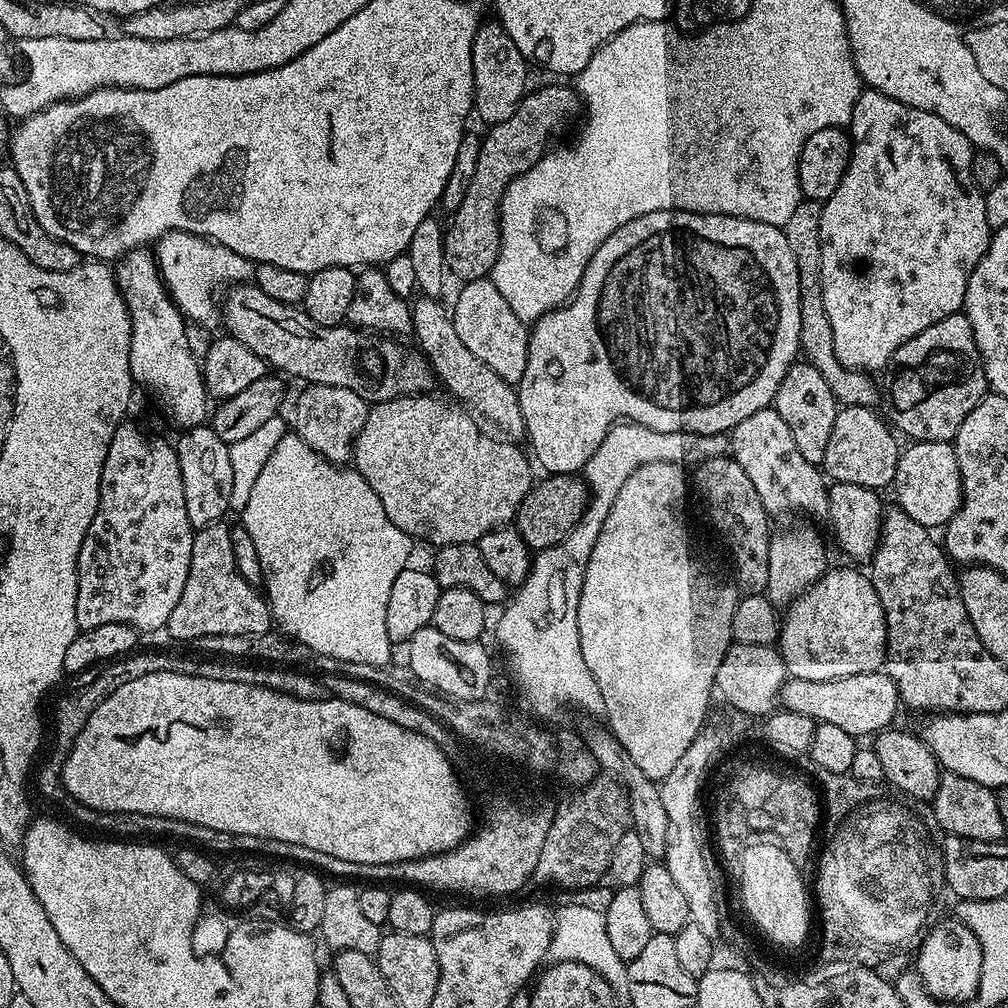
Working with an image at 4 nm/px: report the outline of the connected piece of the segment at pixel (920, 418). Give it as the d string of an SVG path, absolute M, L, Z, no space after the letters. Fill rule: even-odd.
M963 311L950 314L942 322L934 322L934 326L926 326L926 330L922 330L922 334L918 334L914 338L910 338L910 342L906 342L902 346L898 346L898 350L891 358L890 373L892 377L888 380L888 412L886 416L889 421L894 425L897 433L912 436L913 441L917 440L946 440L949 442L955 441L956 431L962 426L962 422L966 418L966 414L970 414L970 410L974 410L974 406L978 406L978 402L989 391L988 379L984 373L984 363L980 357L978 346L974 342L974 330L970 326L967 316Z

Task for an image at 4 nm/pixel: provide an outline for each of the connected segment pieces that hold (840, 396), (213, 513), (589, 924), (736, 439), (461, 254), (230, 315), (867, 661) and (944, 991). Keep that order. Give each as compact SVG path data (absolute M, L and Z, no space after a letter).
M801 200L797 209L790 214L788 223L784 224L786 242L790 250L794 250L795 265L798 267L799 280L799 328L800 347L807 363L810 363L822 374L826 386L830 387L837 403L848 407L850 405L862 405L873 407L877 402L878 392L873 377L864 372L846 368L838 362L833 348L833 331L830 320L826 316L825 304L822 302L820 284L821 266L821 224L820 216L823 205L819 201Z
M210 426L189 428L174 447L178 454L178 466L182 466L182 491L186 494L186 514L193 529L219 524L230 512L230 492L233 489L233 467L229 444L222 442Z
M568 904L554 916L552 925L552 941L548 947L548 956L553 961L582 962L590 966L612 987L617 997L624 998L628 995L628 966L625 960L618 958L614 946L606 934L606 918L598 907L591 908L588 904Z
M769 406L742 418L730 433L730 455L746 470L746 478L754 482L758 498L762 498L764 509L769 514L776 512L805 512L808 516L823 517L828 510L828 488L825 477L817 465L806 462L794 446L790 426L782 422L775 407Z
M556 82L552 86L544 86L535 91L525 93L520 101L518 110L505 122L491 125L487 131L476 156L476 162L466 186L464 196L461 198L453 216L452 222L445 227L444 234L444 261L447 271L460 279L460 282L468 283L474 280L485 279L492 271L494 262L500 253L500 202L506 190L506 186L514 177L521 176L526 170L537 164L547 151L549 140L546 139L546 130L550 124L567 125L568 119L575 116L582 108L579 93L573 87L564 92L564 84Z
M252 282L231 285L226 293L228 297L222 300L222 324L228 327L225 328L227 335L242 342L242 346L254 350L254 354L258 354L258 358L262 358L269 369L285 377L297 376L298 379L304 380L300 382L305 385L342 386L342 390L354 390L354 394L369 402L393 400L394 397L405 394L424 394L431 389L428 387L434 384L433 370L428 361L419 351L407 352L400 345L403 343L399 339L369 332L347 322L338 326L322 326L311 320L308 313L299 307L274 302L274 298L262 294L262 290Z
M829 567L824 575L812 583L793 604L788 605L780 620L778 651L784 660L787 675L793 680L826 682L846 678L850 674L875 672L884 663L886 650L886 618L878 590L874 590L871 575L859 572L859 567Z
M949 918L941 924L934 924L919 941L920 953L916 956L914 971L924 983L924 991L939 998L945 1005L963 1005L965 1000L976 997L982 974L982 948L975 934L961 920Z

